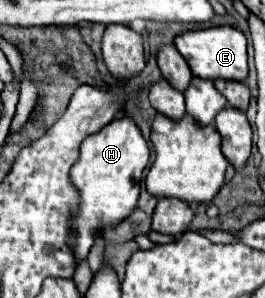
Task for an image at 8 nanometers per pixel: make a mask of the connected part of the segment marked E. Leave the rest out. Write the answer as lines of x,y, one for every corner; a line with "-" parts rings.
212,27
204,31
188,31
174,39
174,47
190,65
192,73
200,79
224,79
224,81
240,81
248,79
248,57
246,57
246,37
236,27

